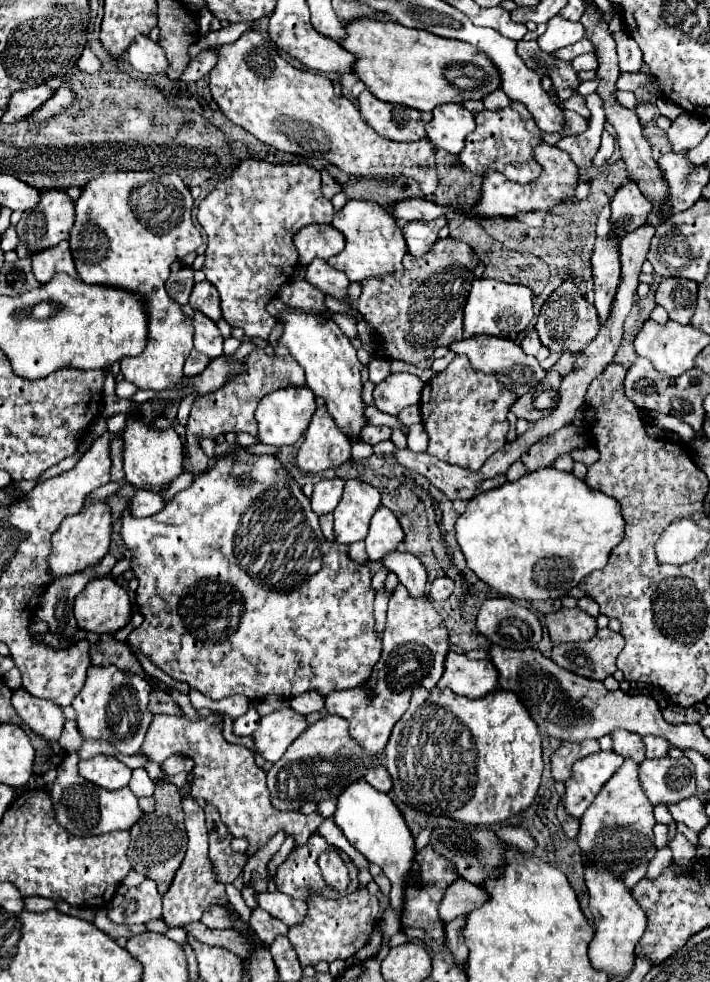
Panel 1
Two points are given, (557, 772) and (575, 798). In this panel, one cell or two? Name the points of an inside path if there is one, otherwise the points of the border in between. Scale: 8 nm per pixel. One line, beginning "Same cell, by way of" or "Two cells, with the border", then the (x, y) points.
Two cells, with the border (565, 784), (571, 777), (574, 763), (601, 750)

